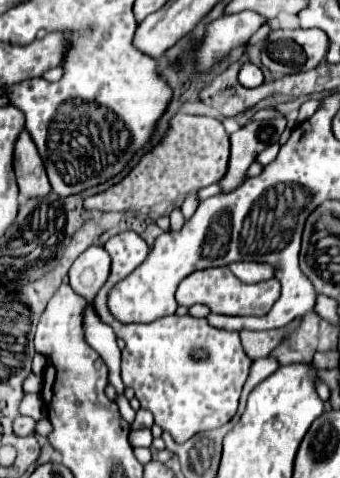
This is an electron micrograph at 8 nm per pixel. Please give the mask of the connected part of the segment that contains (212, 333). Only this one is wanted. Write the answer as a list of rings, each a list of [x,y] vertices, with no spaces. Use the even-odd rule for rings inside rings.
[[[128,230],[112,236],[104,248],[112,258],[112,272],[98,292],[94,306],[102,322],[110,324],[116,336],[126,342],[126,348],[122,350],[124,386],[136,392],[140,408],[150,410],[154,422],[170,432],[176,442],[186,442],[196,432],[214,430],[226,424],[238,410],[238,398],[252,366],[252,360],[240,346],[238,332],[214,328],[206,318],[194,318],[190,314],[172,314],[148,324],[124,324],[118,318],[112,318],[106,306],[106,292],[148,258],[150,246],[142,236]],[[196,352],[204,352],[206,358],[196,358]]]

